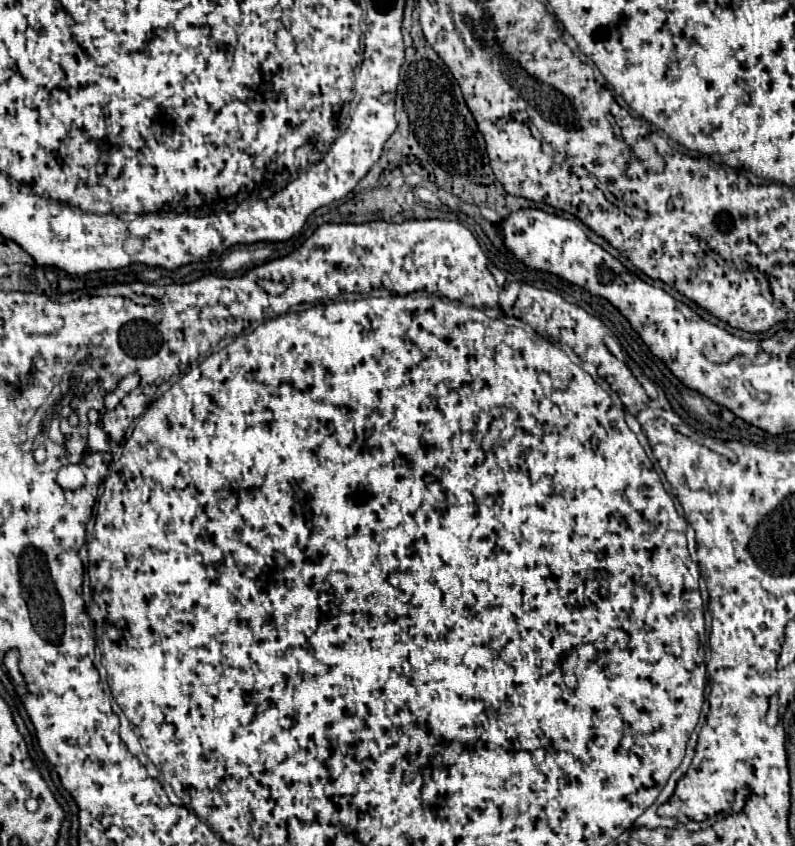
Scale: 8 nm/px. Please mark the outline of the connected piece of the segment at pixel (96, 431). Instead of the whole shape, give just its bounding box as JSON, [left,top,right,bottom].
[87,409,110,451]

